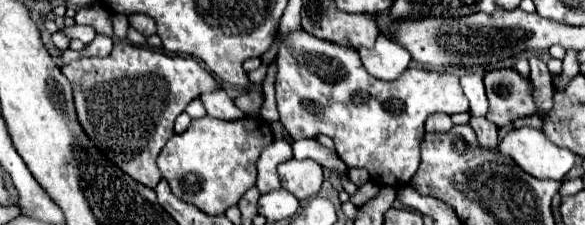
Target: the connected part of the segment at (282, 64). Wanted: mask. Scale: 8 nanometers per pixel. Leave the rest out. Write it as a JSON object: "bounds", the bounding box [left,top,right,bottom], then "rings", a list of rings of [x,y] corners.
{"bounds":[276,31,468,187],"rings":[[[294,31],[290,33],[284,43],[280,45],[280,51],[276,55],[276,61],[278,61],[278,75],[276,75],[276,103],[278,103],[278,113],[280,113],[280,123],[284,125],[284,129],[290,133],[290,137],[296,141],[296,139],[314,139],[318,135],[328,135],[334,145],[336,145],[336,153],[340,155],[340,159],[344,159],[344,163],[348,167],[364,167],[368,169],[370,173],[370,179],[372,183],[376,185],[392,185],[392,187],[402,187],[402,185],[408,185],[412,175],[418,171],[420,167],[420,143],[424,139],[424,121],[434,115],[434,113],[446,113],[446,115],[454,115],[454,113],[468,113],[468,99],[466,95],[462,93],[462,87],[460,87],[460,77],[450,73],[450,71],[436,71],[436,69],[418,69],[418,67],[412,67],[412,69],[406,69],[396,81],[382,81],[382,79],[376,79],[372,77],[360,57],[358,57],[358,51],[352,49],[352,47],[344,47],[344,45],[332,45],[330,41],[324,41],[324,39],[318,39],[318,37],[312,37],[308,35],[306,31]]]}

